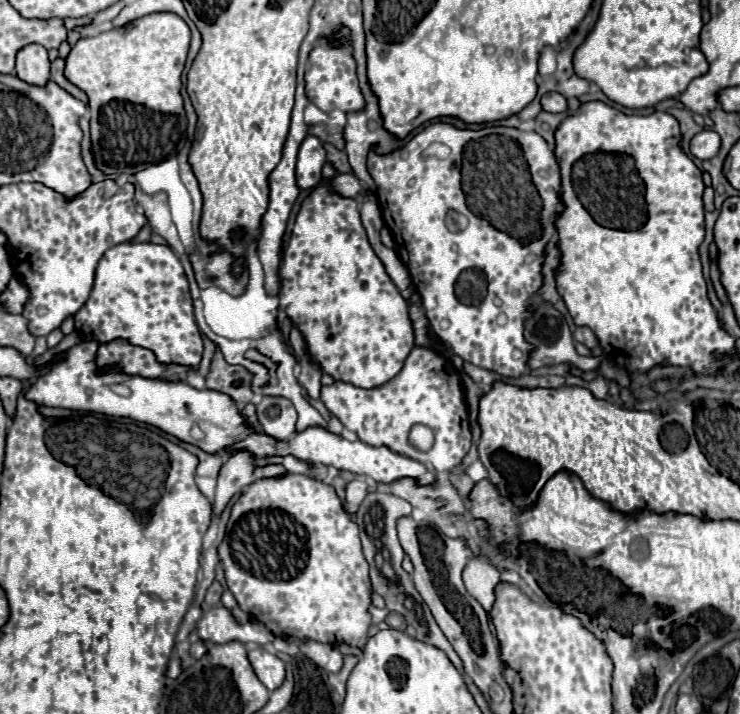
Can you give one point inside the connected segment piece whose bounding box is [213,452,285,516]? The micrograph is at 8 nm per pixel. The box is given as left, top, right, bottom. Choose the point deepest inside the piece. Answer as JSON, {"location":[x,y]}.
{"location":[240,470]}

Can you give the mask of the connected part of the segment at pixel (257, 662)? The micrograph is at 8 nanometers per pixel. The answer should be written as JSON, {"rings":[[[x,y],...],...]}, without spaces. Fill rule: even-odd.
{"rings":[[[255,648],[249,652],[249,662],[257,674],[257,678],[267,686],[269,692],[279,688],[285,680],[285,664],[271,652],[263,648]]]}

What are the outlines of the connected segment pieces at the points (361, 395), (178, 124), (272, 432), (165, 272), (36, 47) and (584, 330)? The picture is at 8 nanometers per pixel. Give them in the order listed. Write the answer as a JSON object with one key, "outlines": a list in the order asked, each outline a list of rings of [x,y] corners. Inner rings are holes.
{"outlines":[[[[415,346],[407,356],[403,370],[387,384],[365,390],[347,382],[333,382],[331,386],[321,388],[321,400],[327,410],[365,444],[387,446],[393,452],[433,466],[437,472],[449,472],[459,466],[471,448],[469,412],[459,372],[443,354],[429,346]],[[415,424],[425,424],[433,430],[435,444],[431,450],[421,452],[411,446],[409,432]]],[[[171,12],[143,16],[123,28],[113,28],[91,38],[81,38],[67,56],[65,78],[81,88],[89,98],[91,112],[91,150],[95,166],[105,176],[137,174],[151,164],[177,156],[185,146],[185,110],[181,98],[181,74],[189,50],[189,26]]],[[[263,396],[263,400],[257,404],[257,420],[265,434],[277,440],[287,440],[295,434],[297,412],[287,398]]],[[[123,242],[109,248],[99,260],[87,302],[73,318],[75,330],[81,332],[83,340],[109,344],[121,338],[151,350],[159,364],[179,364],[191,372],[199,370],[203,338],[193,316],[189,282],[181,260],[165,244]]],[[[29,44],[17,52],[17,76],[35,86],[47,84],[49,76],[49,58],[47,50],[41,44]]],[[[581,326],[581,328],[575,328],[573,332],[573,338],[581,344],[585,344],[587,348],[595,348],[597,346],[597,336],[587,328],[587,326]]]]}

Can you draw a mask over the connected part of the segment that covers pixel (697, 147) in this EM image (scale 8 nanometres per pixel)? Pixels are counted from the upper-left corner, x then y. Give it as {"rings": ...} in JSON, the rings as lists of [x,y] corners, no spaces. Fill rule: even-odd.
{"rings":[[[701,130],[691,140],[691,154],[699,160],[709,160],[717,156],[719,148],[721,148],[721,138],[713,130]]]}

